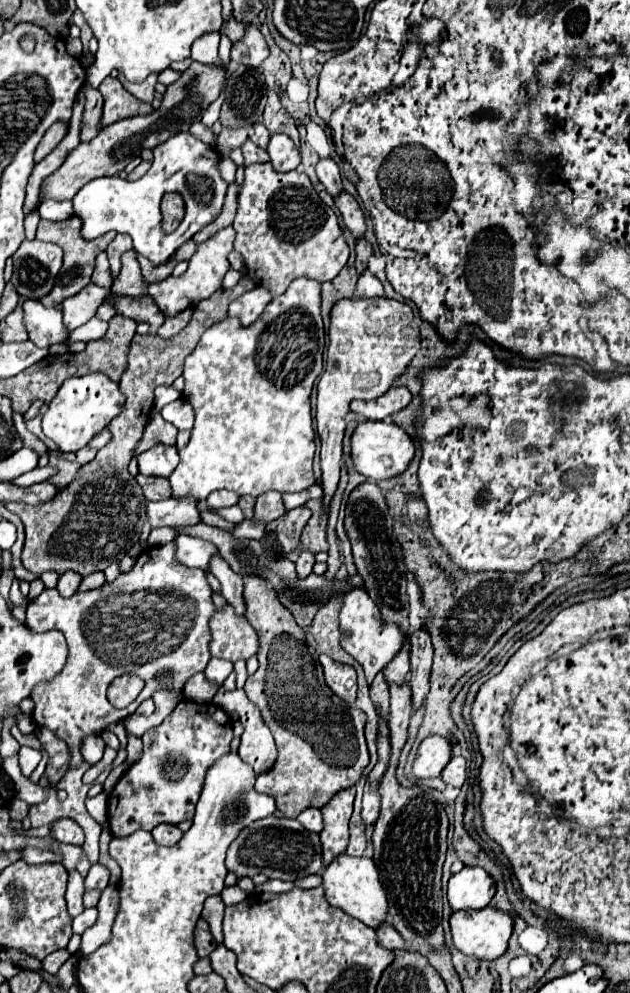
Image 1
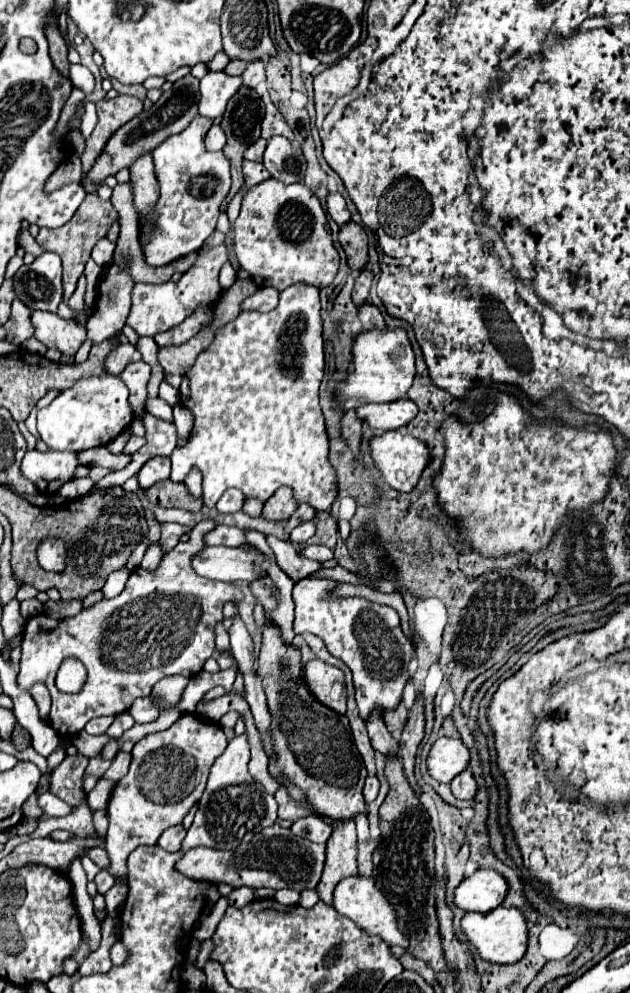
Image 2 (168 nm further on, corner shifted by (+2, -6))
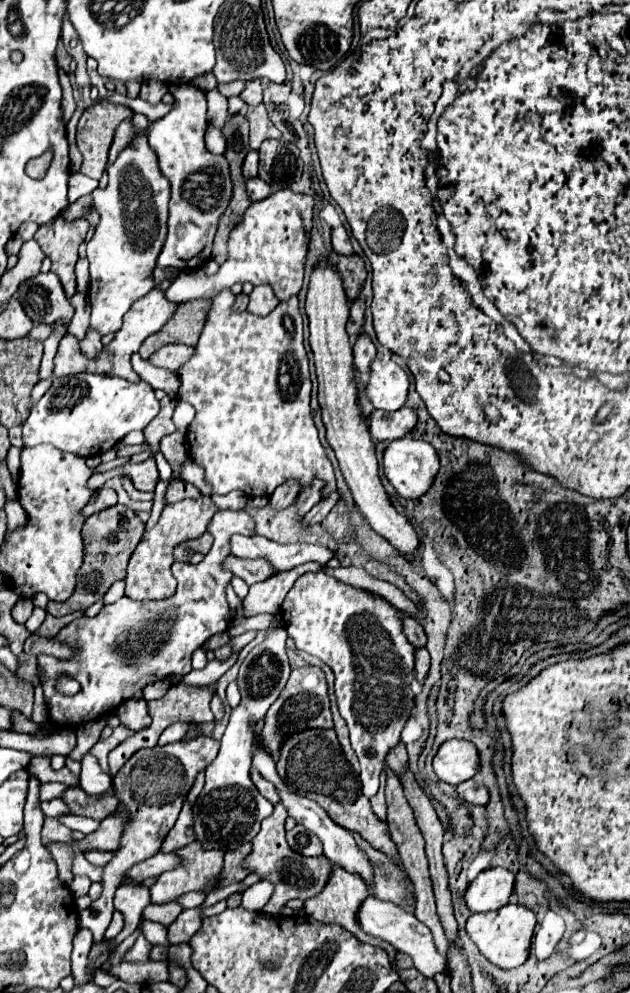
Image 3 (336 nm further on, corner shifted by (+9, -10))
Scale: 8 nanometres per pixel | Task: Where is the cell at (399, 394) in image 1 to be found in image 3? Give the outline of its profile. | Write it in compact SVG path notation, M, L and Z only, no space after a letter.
M400 407L398 411L372 411L370 413L370 435L376 441L394 441L404 437L408 431L414 429L418 417L414 409Z

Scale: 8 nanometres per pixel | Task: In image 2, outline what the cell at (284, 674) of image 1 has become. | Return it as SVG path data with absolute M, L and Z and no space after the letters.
M267 623L265 631L263 631L263 645L261 645L261 653L259 653L259 671L257 673L263 679L263 687L267 691L269 711L273 717L271 733L275 739L277 757L271 759L269 771L275 779L279 779L279 775L291 779L307 795L307 807L299 805L290 799L287 789L279 783L279 789L274 794L278 803L278 818L297 821L299 817L305 817L305 815L331 815L331 819L347 821L347 819L355 819L359 813L367 815L369 811L367 811L367 803L363 799L363 785L365 785L367 769L363 765L359 751L355 749L349 719L345 715L335 715L335 711L321 707L321 703L317 699L311 699L307 685L301 681L301 653L299 653L299 649L287 647L279 639L279 635L275 635L275 629L271 627L271 623Z

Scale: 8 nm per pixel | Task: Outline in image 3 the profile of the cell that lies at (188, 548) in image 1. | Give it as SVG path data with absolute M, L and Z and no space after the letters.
M228 555L228 559L224 559L224 569L232 571L232 575L244 579L248 585L254 585L274 575L274 569L266 559L240 559L234 555Z

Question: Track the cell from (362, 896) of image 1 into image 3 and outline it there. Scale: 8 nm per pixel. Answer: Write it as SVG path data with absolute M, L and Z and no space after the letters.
M368 895L364 899L364 903L360 905L358 909L358 925L364 933L372 935L372 937L378 937L378 939L384 939L386 943L390 943L396 951L400 953L406 953L410 955L414 967L426 975L426 977L434 977L436 973L444 973L448 971L448 965L446 965L446 959L436 951L434 947L434 941L432 941L432 933L426 925L422 925L414 913L402 909L402 907L396 907L394 903L388 903L388 901L382 901L382 899L376 899L374 895Z

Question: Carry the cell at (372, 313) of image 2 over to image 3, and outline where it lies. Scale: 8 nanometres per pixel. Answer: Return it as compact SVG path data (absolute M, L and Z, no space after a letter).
M360 333L354 341L354 363L362 375L368 375L370 361L376 357L376 347L366 333Z

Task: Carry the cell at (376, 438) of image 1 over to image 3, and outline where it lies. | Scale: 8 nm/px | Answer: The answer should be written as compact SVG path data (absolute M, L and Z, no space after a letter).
M402 437L402 439L396 439L396 441L388 443L388 447L384 449L382 467L384 467L386 479L392 483L392 487L398 491L400 497L418 499L432 485L440 463L438 463L438 455L436 455L436 451L434 451L434 447L430 443L416 441L412 437Z

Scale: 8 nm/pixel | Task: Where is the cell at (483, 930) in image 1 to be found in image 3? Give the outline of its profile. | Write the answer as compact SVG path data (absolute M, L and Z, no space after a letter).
M508 903L498 911L470 915L466 921L466 933L490 963L494 963L500 969L514 969L528 959L534 925L536 925L536 917L528 907Z

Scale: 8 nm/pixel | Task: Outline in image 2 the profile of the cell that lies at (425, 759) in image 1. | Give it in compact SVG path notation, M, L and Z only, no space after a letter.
M439 737L431 747L427 769L429 775L441 783L451 783L455 775L467 769L469 765L469 749L461 739L453 737Z

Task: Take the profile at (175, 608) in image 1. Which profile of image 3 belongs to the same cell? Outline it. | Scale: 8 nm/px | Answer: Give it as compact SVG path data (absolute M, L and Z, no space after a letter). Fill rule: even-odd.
M218 511L212 523L208 523L208 533L214 537L214 545L204 555L202 563L172 563L172 575L178 581L178 589L172 597L160 601L134 601L124 595L116 603L102 607L96 617L80 617L54 637L72 647L72 659L38 655L38 667L44 675L44 699L50 721L54 721L56 727L76 729L82 723L114 713L148 683L168 679L170 675L186 675L192 671L192 653L212 635L228 629L232 617L226 601L226 585L232 573L222 569L222 561L230 555L230 537L234 533L252 535L254 521L246 511ZM58 673L68 673L78 679L82 685L80 693L72 697L60 695L54 689Z

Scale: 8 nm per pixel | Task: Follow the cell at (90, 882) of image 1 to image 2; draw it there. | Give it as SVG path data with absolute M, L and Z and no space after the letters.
M99 871L99 875L95 877L95 883L97 883L97 891L101 893L101 895L105 895L111 887L113 887L113 879L111 879L111 875L107 875L107 871Z

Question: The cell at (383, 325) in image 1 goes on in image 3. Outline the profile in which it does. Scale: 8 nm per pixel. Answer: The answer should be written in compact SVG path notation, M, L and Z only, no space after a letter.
M380 359L372 361L366 391L368 391L370 403L376 409L382 409L382 411L400 409L406 401L408 385L410 385L408 375L398 363L394 361L382 363Z

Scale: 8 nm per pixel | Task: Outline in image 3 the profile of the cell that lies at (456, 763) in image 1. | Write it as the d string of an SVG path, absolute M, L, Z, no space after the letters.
M468 779L456 785L458 799L470 805L486 805L488 803L488 789L480 783L480 779Z

